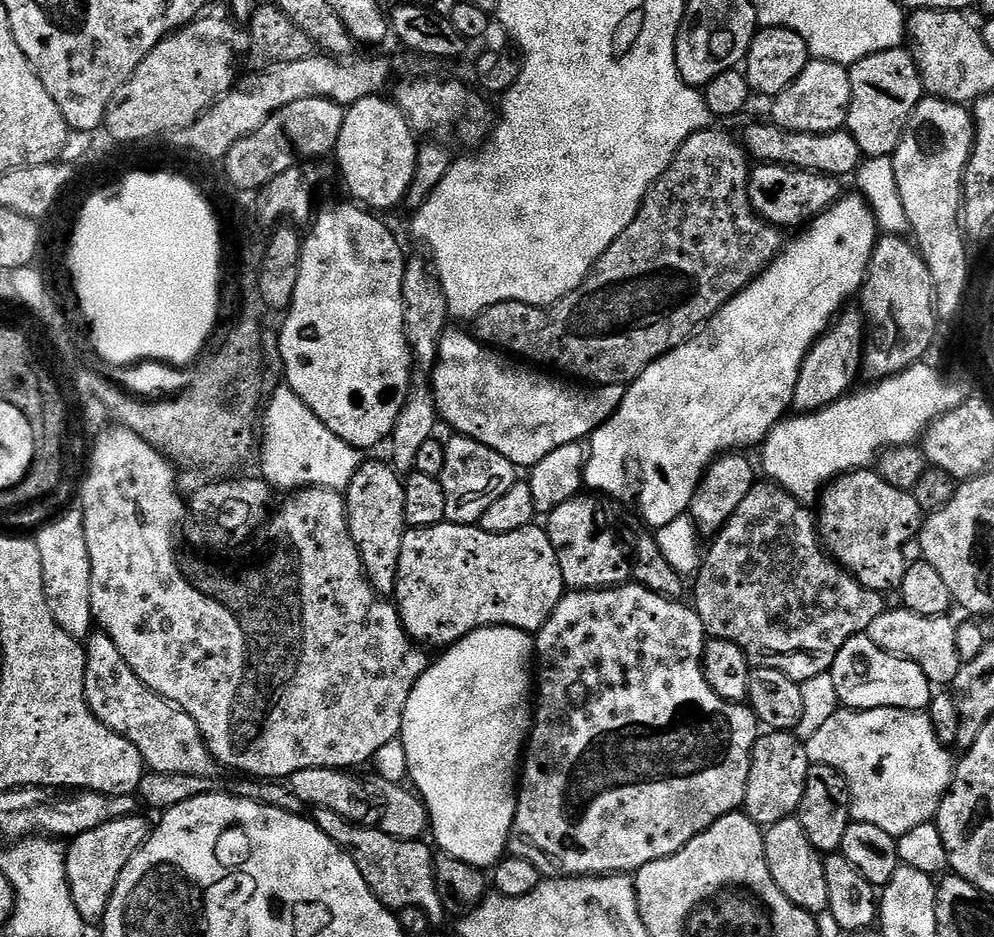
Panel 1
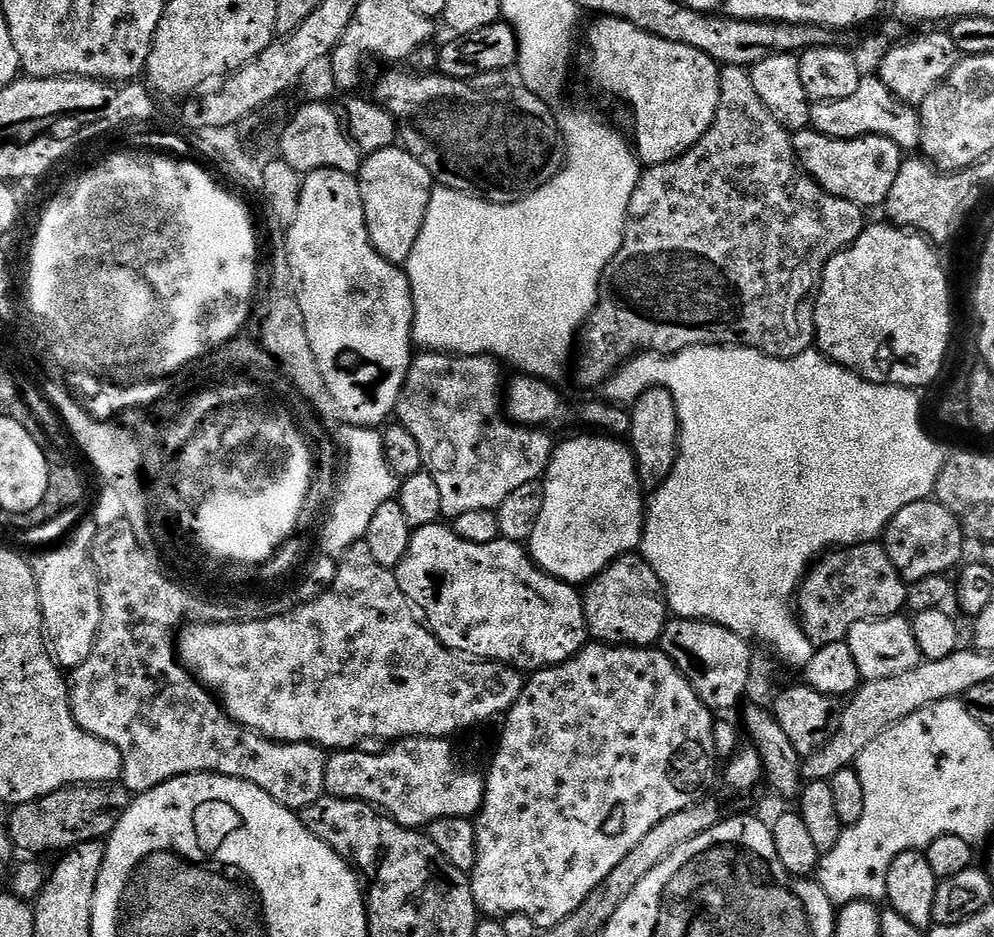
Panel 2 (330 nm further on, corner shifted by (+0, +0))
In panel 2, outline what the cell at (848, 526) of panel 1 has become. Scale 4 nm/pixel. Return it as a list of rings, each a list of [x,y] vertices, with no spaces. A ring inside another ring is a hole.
[[[932,498],[902,506],[884,529],[882,543],[890,562],[894,562],[898,574],[906,582],[950,573],[952,567],[955,569],[961,563],[960,555],[966,547],[960,516]]]

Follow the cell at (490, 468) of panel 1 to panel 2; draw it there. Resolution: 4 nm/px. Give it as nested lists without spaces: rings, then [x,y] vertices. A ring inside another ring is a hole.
[[[430,351],[409,363],[394,416],[403,428],[414,434],[414,442],[422,450],[423,471],[434,478],[438,495],[442,497],[441,517],[455,518],[470,510],[495,510],[514,490],[537,483],[548,471],[554,440],[543,428],[521,428],[505,419],[499,367],[491,356],[454,356]]]

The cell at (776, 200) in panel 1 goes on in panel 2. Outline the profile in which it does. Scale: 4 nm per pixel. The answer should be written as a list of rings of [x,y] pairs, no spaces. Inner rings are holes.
[[[811,130],[793,132],[791,137],[796,163],[804,169],[804,175],[832,196],[854,202],[865,210],[871,210],[875,204],[876,207],[883,205],[890,194],[890,186],[894,186],[894,178],[898,178],[902,149],[890,142],[890,138],[859,136],[853,140],[839,140]]]

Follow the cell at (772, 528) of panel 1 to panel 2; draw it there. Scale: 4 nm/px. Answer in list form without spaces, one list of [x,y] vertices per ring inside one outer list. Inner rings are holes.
[[[883,543],[854,544],[850,548],[829,550],[809,567],[798,589],[798,619],[800,628],[814,646],[847,641],[850,626],[867,620],[881,620],[901,615],[907,605],[909,585],[898,574],[894,562],[886,554]]]

